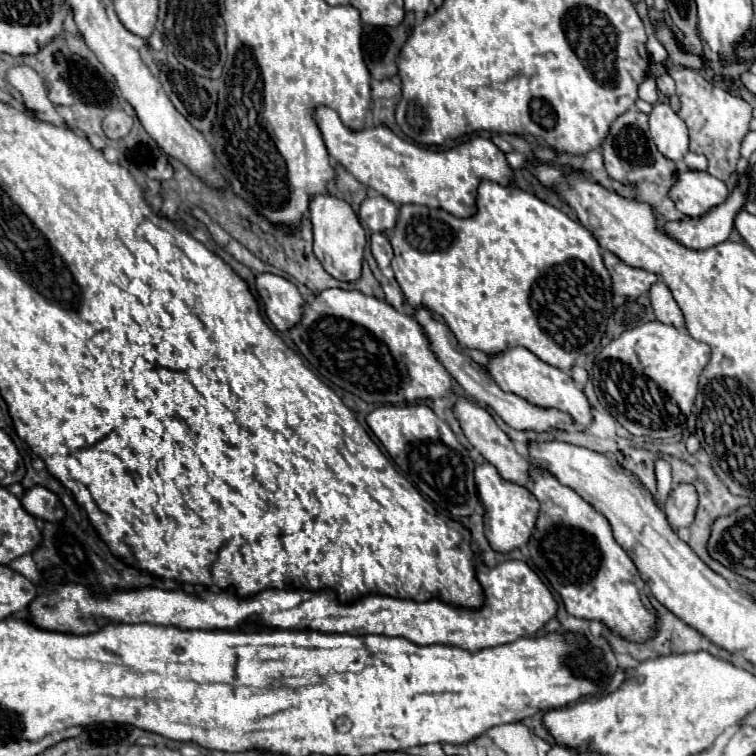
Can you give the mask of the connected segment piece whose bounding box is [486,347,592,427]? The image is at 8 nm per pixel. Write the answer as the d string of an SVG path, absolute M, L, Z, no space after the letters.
M524 347L506 349L506 351L490 357L490 363L488 363L486 371L490 373L490 377L498 383L498 387L502 391L514 393L514 395L518 395L518 397L526 399L528 403L532 403L536 407L542 407L542 409L552 407L552 409L558 409L562 413L568 413L576 425L588 427L592 423L590 403L588 403L584 391L574 385L574 379L566 371L544 363L542 359L538 359L534 353L530 353Z

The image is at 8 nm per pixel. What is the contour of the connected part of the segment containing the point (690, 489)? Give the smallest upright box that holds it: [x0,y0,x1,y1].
[664,483,698,529]

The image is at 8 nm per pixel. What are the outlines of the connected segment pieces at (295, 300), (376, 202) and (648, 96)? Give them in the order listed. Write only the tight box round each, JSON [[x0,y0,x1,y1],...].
[[256,273,304,331],[358,197,398,233],[638,77,658,103]]

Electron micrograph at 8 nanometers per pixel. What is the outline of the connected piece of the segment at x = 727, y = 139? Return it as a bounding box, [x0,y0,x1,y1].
[664,63,752,181]

